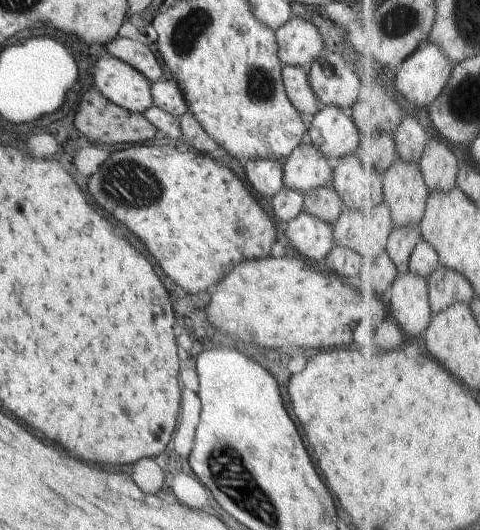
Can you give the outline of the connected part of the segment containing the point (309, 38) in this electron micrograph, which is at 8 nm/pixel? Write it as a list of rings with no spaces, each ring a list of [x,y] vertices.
[[[297,16],[274,31],[278,56],[284,66],[301,66],[309,71],[312,63],[324,53],[323,40],[317,28]]]

